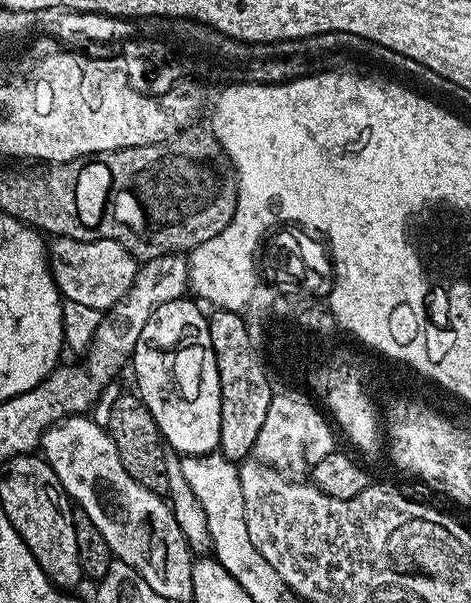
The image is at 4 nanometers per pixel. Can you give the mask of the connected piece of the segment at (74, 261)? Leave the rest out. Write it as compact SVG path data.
M57 237L51 242L47 254L61 298L101 311L113 309L124 298L134 283L138 268L136 258L130 255L130 251L126 251L126 247L122 247L122 243L114 243L114 239L79 241Z

